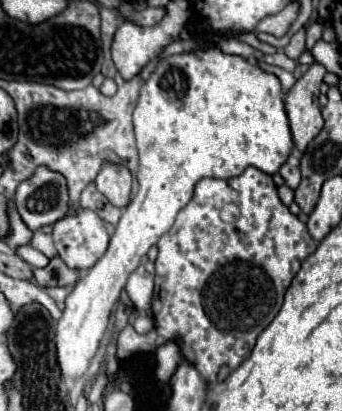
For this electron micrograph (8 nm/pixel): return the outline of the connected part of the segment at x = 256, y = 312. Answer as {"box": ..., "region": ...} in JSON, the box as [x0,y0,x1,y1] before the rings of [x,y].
{"box":[152,167,318,383],"region":[[[248,167],[242,175],[232,177],[232,179],[200,179],[194,187],[194,195],[188,201],[186,207],[180,209],[174,225],[170,231],[166,231],[160,239],[158,239],[158,257],[156,257],[156,293],[152,299],[152,313],[154,313],[154,327],[156,333],[162,335],[166,341],[176,341],[182,349],[182,355],[200,371],[200,375],[208,381],[208,383],[216,383],[216,375],[218,369],[222,365],[228,365],[230,369],[236,369],[252,351],[256,337],[264,331],[264,327],[270,325],[270,321],[278,315],[280,307],[282,307],[282,299],[284,293],[292,281],[292,277],[296,275],[296,271],[300,269],[300,263],[312,255],[312,251],[316,251],[318,243],[312,239],[312,235],[308,233],[306,225],[288,211],[286,205],[282,205],[282,201],[278,199],[276,193],[276,185],[272,181],[270,175],[262,173],[256,167]]]}

